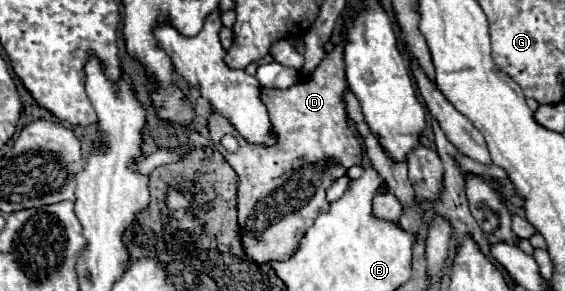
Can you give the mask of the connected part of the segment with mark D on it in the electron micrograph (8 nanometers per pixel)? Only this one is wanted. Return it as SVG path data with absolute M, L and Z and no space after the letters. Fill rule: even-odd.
M342 29L342 41L336 43L334 51L324 55L324 59L318 63L318 67L314 69L308 81L294 83L288 89L262 89L260 99L266 105L270 121L272 121L272 133L276 137L274 145L250 143L240 133L236 133L236 129L224 115L216 111L208 115L210 139L238 175L238 205L236 207L238 207L238 227L240 227L240 237L242 237L242 249L258 265L290 259L296 253L300 239L306 235L308 223L312 225L314 219L330 207L326 201L326 189L336 179L344 177L350 167L362 165L360 137L350 127L350 119L348 119L348 111L344 103L344 93L348 89L344 47L346 47L346 29ZM224 133L232 133L238 139L240 149L236 153L228 153L220 145L220 137Z

